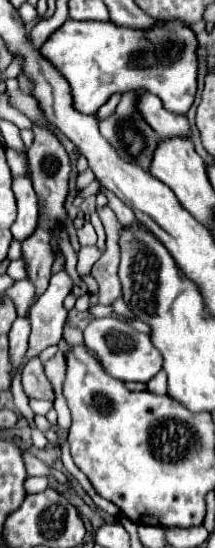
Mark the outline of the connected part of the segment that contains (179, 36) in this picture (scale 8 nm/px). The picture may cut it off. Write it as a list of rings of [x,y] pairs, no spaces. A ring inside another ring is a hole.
[[[68,19],[58,31],[54,31],[48,41],[42,45],[42,55],[52,59],[60,73],[68,79],[72,87],[72,97],[76,103],[76,109],[88,115],[96,115],[98,109],[114,95],[114,93],[126,93],[126,91],[150,91],[158,95],[164,103],[164,107],[176,115],[186,115],[188,109],[194,103],[194,95],[198,89],[198,39],[192,27],[188,27],[180,19],[158,23],[150,29],[130,29],[120,27],[112,21],[72,21]]]

